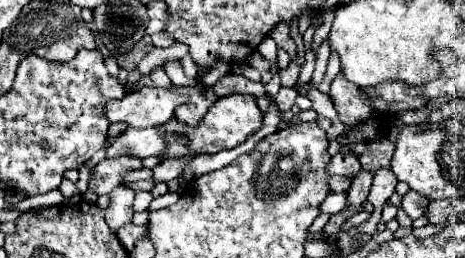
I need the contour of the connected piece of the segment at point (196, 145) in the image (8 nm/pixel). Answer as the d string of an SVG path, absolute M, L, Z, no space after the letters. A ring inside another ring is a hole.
M229 94L219 98L211 108L209 114L197 124L197 126L185 126L183 122L177 122L171 118L167 124L161 124L161 130L165 130L165 138L169 138L169 152L157 154L157 158L183 158L189 154L217 154L221 150L229 150L245 142L249 134L261 128L263 114L257 106L255 96L243 96L243 94Z

